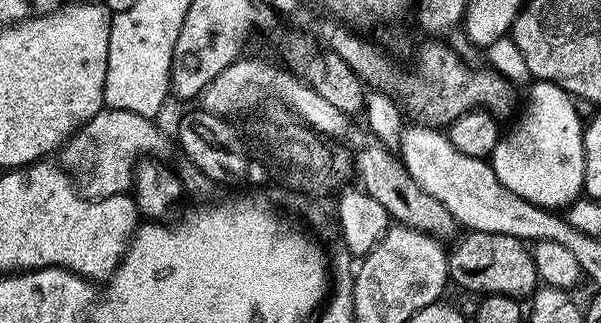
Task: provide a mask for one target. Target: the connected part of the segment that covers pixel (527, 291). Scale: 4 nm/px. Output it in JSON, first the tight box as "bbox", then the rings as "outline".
{"bbox":[447,231,541,299],"outline":[[[467,231],[462,235],[464,237],[460,236],[447,254],[447,271],[454,284],[456,281],[474,295],[496,293],[520,299],[530,298],[540,288],[541,278],[532,250],[519,237],[501,235],[497,231]]]}

